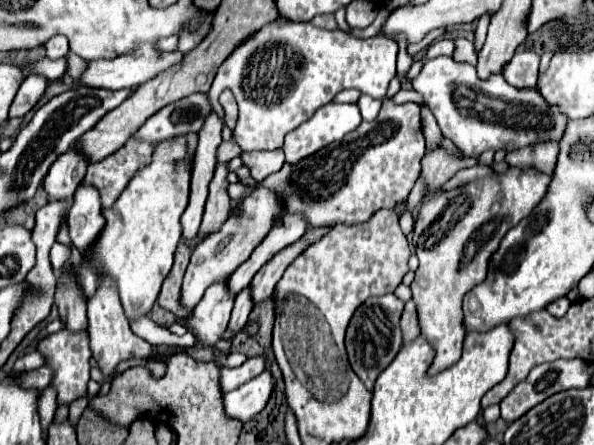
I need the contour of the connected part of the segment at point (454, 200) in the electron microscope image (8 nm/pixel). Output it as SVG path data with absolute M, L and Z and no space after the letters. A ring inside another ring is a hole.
M508 169L506 173L498 177L484 177L478 181L472 181L464 187L458 187L454 191L444 191L438 195L428 197L414 223L414 237L416 237L416 255L420 261L420 267L416 269L416 279L412 281L412 301L416 303L418 311L418 323L420 333L426 337L426 341L434 349L434 361L428 367L428 375L436 375L444 371L446 367L454 365L462 355L462 343L464 343L464 327L462 327L462 297L466 291L476 287L480 281L484 281L488 271L488 259L498 247L500 239L506 235L510 227L514 227L518 221L528 217L528 213L544 199L550 185L550 175L538 173L534 169ZM420 279L426 279L426 287L420 287Z

